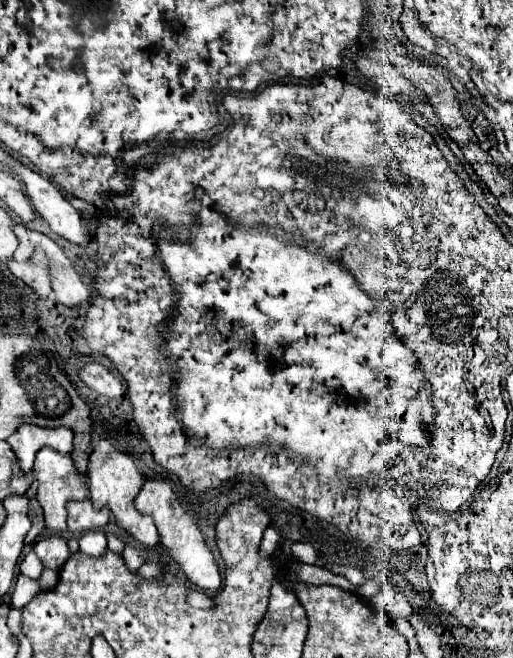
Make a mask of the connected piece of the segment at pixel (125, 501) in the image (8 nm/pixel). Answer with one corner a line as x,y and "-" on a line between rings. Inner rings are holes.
99,439
97,445
93,447
93,453
89,457
89,465
87,465
87,483
89,483
89,489
91,489
91,501
93,501
93,507
95,509
101,509
101,507
109,507
111,513
115,515
117,523
127,531
131,533
141,545
145,547
153,547
159,543
159,533
155,529
155,523
153,523
153,517
147,517
143,513
139,513
133,505
133,499
137,495
137,491
141,489
143,485
143,477
139,473
139,469
135,467
133,459
115,449
107,439

